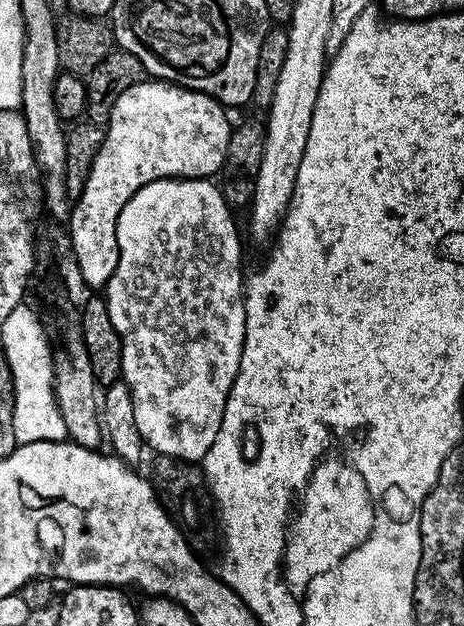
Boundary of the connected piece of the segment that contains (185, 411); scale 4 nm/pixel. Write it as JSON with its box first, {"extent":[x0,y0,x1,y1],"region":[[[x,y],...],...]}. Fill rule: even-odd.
{"extent":[105,179,245,462],"region":[[[168,179],[154,181],[141,187],[121,207],[121,215],[117,219],[117,247],[119,258],[117,267],[105,286],[105,296],[109,307],[109,319],[113,319],[113,327],[117,327],[117,335],[121,335],[123,344],[123,375],[121,380],[127,384],[133,395],[133,412],[137,418],[137,431],[141,431],[144,442],[156,450],[156,454],[164,457],[180,457],[182,461],[202,462],[203,457],[213,447],[213,439],[217,439],[217,431],[221,427],[221,419],[225,415],[225,403],[229,399],[229,391],[239,374],[241,351],[245,339],[245,272],[243,273],[243,249],[239,246],[239,233],[235,230],[235,221],[231,218],[232,206],[223,197],[222,188],[214,185],[211,179]]]}

